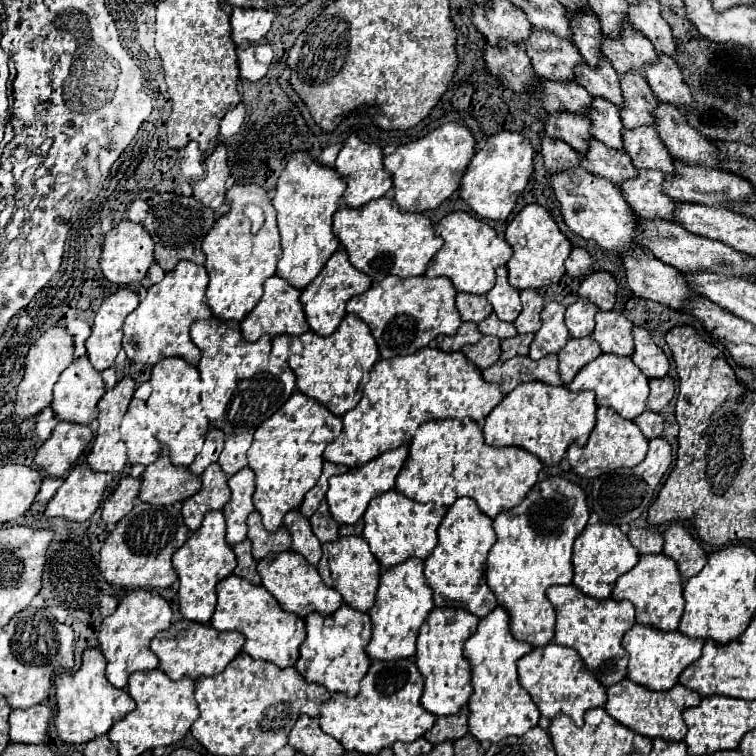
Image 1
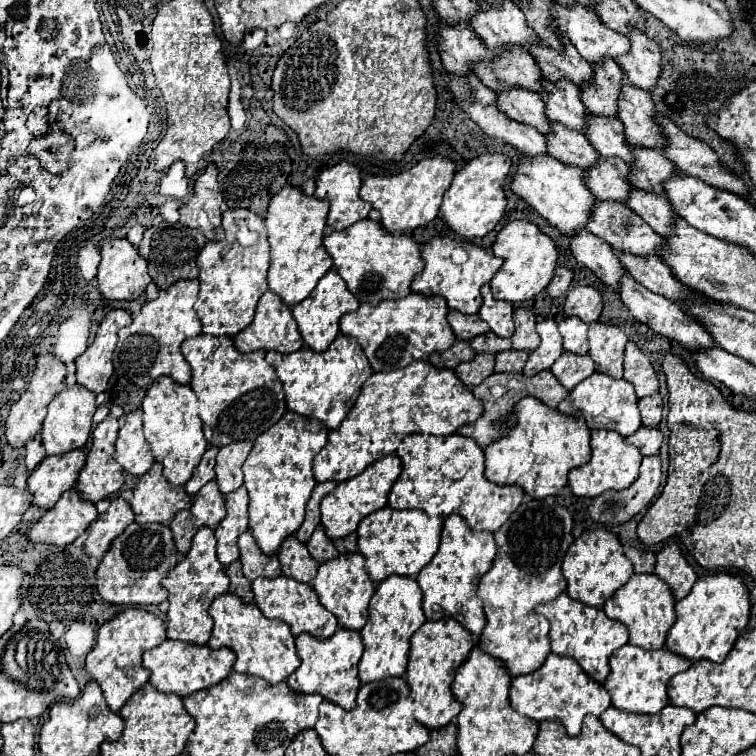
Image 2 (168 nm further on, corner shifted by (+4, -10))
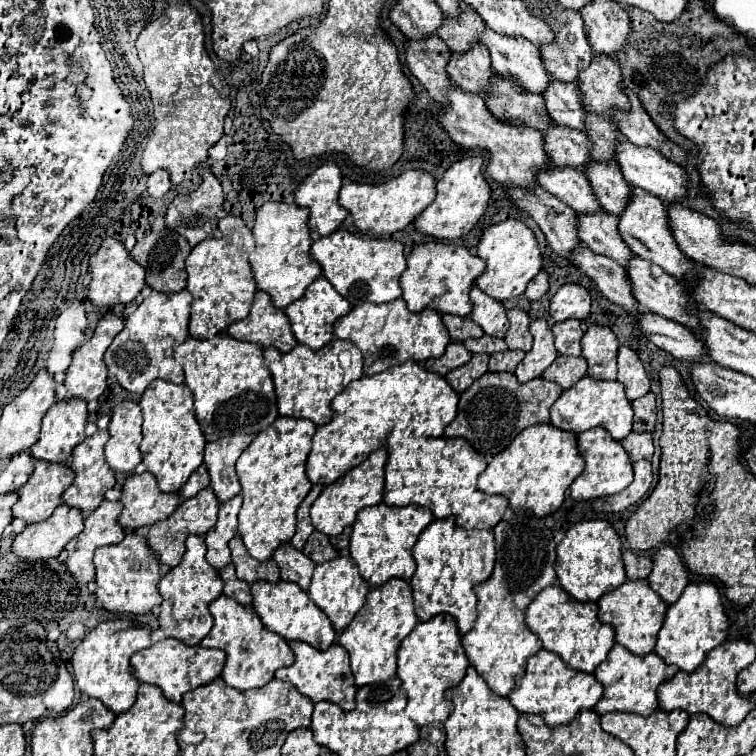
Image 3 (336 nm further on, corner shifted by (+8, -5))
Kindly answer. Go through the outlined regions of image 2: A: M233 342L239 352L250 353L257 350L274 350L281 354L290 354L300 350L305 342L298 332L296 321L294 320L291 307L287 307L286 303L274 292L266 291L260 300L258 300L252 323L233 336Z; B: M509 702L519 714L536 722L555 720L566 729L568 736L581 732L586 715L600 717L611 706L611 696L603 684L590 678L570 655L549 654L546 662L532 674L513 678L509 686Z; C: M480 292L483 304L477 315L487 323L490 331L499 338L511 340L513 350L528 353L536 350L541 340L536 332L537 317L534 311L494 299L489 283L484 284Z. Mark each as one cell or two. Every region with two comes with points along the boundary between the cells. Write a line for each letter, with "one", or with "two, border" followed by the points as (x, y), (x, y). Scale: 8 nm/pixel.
A: one
B: one
C: two, border (515, 307), (512, 311), (514, 329), (508, 338)

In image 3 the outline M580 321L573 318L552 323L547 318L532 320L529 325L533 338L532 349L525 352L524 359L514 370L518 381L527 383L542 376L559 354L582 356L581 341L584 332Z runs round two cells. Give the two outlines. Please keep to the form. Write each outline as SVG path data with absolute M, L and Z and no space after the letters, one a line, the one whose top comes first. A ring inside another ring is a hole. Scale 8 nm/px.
M550 319L532 320L529 331L533 338L532 349L525 352L525 357L518 363L514 374L520 383L542 376L544 370L552 365L559 353L555 346L555 337L551 330Z
M566 319L552 322L551 330L555 337L555 346L559 354L567 356L582 356L581 341L584 336L579 319Z

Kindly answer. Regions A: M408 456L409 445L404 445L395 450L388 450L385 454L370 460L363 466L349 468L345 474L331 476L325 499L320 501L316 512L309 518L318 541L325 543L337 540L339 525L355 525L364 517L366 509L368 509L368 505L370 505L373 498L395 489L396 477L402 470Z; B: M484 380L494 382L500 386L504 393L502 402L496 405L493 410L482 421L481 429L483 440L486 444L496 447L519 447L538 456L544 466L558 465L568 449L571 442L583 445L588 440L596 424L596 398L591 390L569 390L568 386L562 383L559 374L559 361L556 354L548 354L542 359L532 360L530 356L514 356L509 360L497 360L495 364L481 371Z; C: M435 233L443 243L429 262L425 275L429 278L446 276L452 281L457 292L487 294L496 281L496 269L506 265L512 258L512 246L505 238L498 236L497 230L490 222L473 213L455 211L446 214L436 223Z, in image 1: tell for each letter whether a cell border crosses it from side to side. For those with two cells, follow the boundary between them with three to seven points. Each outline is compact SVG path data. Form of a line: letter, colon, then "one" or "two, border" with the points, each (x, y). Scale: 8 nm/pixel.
A: two, border (326, 499), (331, 516), (339, 524)
B: two, border (562, 383), (550, 384), (546, 381), (538, 380), (524, 381), (504, 395)
C: one

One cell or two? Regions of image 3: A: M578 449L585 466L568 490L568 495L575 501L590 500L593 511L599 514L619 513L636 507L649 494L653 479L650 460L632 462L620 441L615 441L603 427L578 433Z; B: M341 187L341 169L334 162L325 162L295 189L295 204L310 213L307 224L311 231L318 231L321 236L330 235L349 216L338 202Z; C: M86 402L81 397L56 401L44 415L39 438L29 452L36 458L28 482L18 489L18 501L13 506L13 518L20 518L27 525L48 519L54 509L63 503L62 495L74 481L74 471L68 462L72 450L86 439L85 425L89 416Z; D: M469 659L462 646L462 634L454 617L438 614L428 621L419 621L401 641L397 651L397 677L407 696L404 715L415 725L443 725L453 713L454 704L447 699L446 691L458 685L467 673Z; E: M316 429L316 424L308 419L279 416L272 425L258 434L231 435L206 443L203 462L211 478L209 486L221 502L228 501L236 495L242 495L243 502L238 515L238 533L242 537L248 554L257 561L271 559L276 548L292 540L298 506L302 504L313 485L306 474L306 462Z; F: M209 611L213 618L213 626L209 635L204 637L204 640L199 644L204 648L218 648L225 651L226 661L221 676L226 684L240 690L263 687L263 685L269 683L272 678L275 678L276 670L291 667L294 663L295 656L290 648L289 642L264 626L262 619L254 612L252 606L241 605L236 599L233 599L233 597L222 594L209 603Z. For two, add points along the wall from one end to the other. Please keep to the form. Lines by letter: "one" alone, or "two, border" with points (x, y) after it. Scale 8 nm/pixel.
A: two, border (633, 462), (632, 480), (622, 490), (607, 496), (597, 496), (590, 500)
B: one
C: two, border (37, 460), (52, 462), (67, 463)
D: one
E: two, border (254, 435), (239, 455), (234, 466), (241, 493)
F: one

